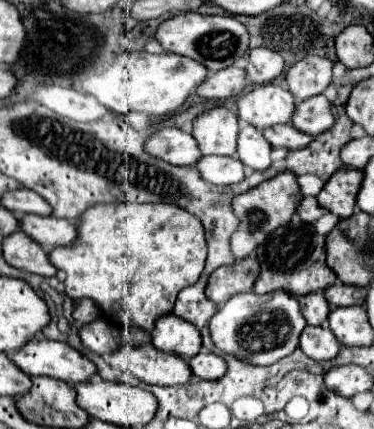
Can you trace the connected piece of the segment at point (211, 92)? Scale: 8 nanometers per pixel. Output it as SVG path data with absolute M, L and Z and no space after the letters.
M227 67L217 73L211 73L203 85L199 85L197 95L205 99L229 99L243 93L243 89L249 85L245 69L239 67Z

